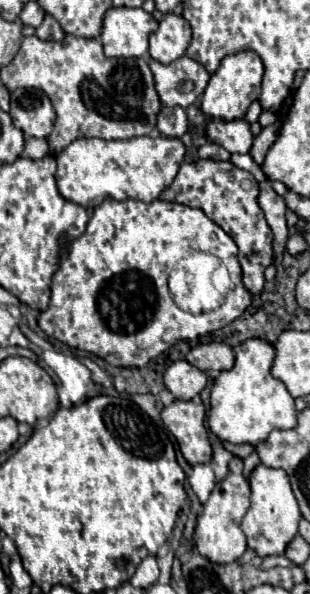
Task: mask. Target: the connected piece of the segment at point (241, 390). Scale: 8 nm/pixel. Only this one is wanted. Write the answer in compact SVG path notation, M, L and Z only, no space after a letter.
M250 338L236 346L234 354L234 368L220 372L220 376L214 380L214 388L210 394L208 426L212 434L216 434L222 442L256 446L264 442L272 430L294 428L294 398L288 394L286 386L280 380L272 378L272 374L268 372L274 360L272 344L258 338Z

